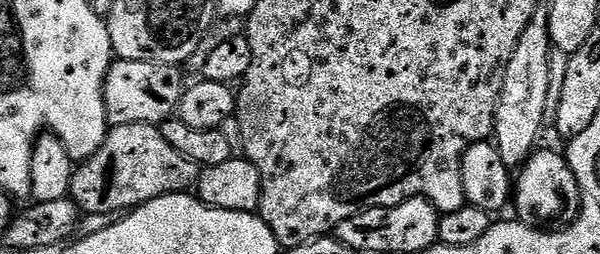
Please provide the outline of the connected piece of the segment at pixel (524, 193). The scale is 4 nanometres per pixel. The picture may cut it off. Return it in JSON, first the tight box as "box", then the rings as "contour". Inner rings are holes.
{"box":[512,148,582,231],"contour":[[[535,148],[530,158],[517,170],[516,180],[512,185],[512,209],[515,209],[517,220],[524,225],[531,225],[534,229],[543,231],[557,231],[565,229],[578,217],[582,206],[580,187],[576,183],[576,175],[571,171],[570,165],[561,152],[553,153],[550,149]]]}

